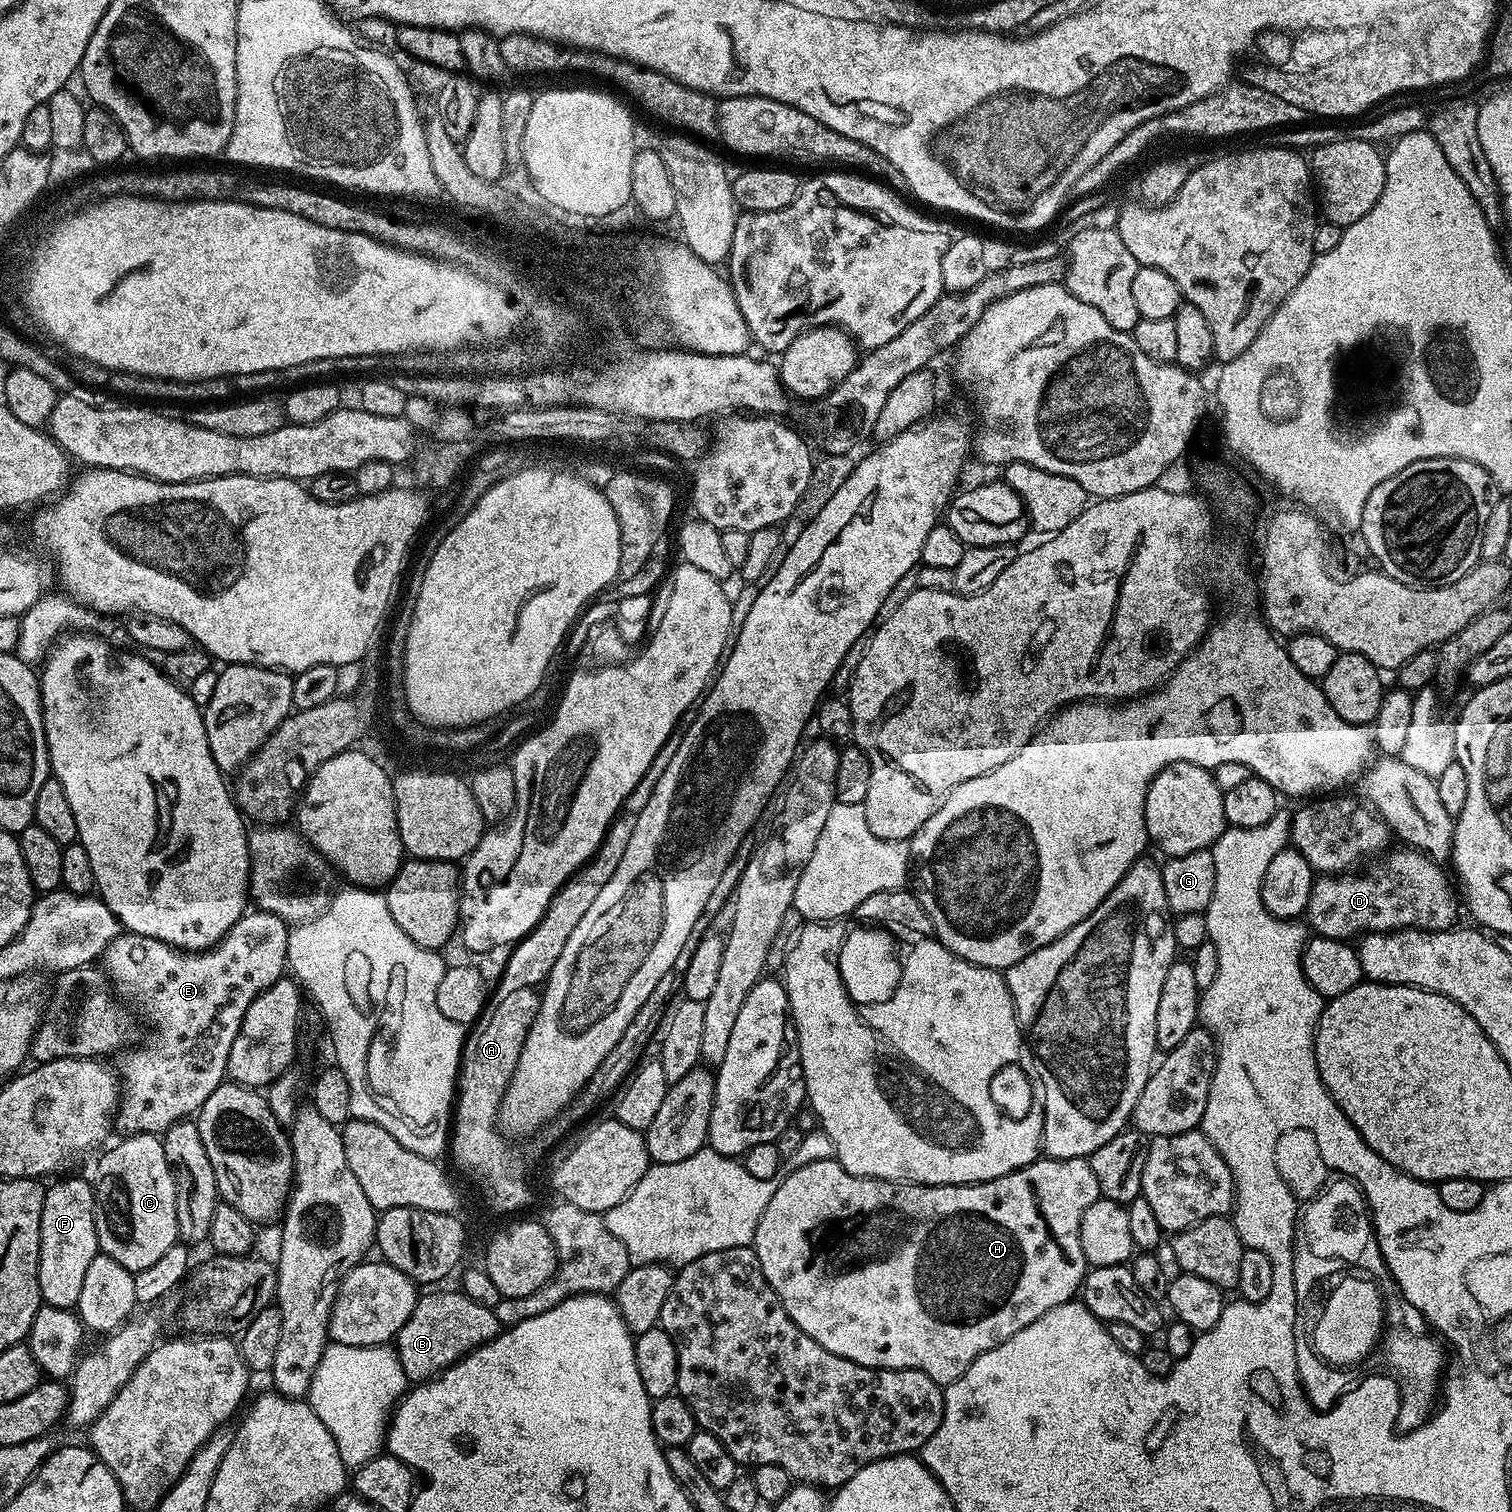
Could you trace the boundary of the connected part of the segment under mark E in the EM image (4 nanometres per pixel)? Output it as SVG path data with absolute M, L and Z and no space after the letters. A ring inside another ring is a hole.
M248 910L216 945L202 952L185 952L158 938L127 930L121 931L114 942L106 946L102 957L104 975L111 982L117 997L137 1013L140 1011L152 1027L144 1048L134 1049L120 1068L123 1092L114 1113L114 1124L117 1129L121 1128L121 1133L129 1136L136 1136L139 1132L163 1134L171 1124L199 1113L206 1098L219 1084L225 1083L230 1046L240 1029L241 1018L257 994L285 973L288 930L289 925L282 918L269 912Z

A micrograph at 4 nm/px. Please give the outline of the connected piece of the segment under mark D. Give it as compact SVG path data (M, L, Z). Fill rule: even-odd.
M1411 846L1399 847L1393 847L1383 858L1369 863L1368 872L1321 875L1312 886L1306 913L1307 927L1315 935L1345 942L1369 932L1398 932L1401 928L1441 932L1453 927L1460 908L1456 905L1458 892L1450 876L1448 881L1447 874L1440 869L1443 867L1431 856L1425 856Z

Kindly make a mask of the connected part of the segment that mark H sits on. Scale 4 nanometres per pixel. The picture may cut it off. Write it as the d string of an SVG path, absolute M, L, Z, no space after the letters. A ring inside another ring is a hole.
M1038 1158L1034 1163L1020 1168L1017 1172L1011 1172L1002 1178L994 1178L981 1184L905 1184L891 1180L875 1180L872 1176L855 1176L850 1174L841 1166L837 1159L810 1162L801 1168L791 1169L787 1174L789 1175L788 1177L785 1175L780 1180L778 1190L774 1190L774 1198L770 1198L766 1210L762 1210L762 1218L758 1218L758 1230L754 1234L751 1247L756 1249L758 1262L762 1266L762 1274L766 1274L766 1282L770 1282L770 1286L778 1294L786 1314L790 1314L793 1322L810 1338L814 1338L814 1342L818 1342L818 1346L830 1350L830 1354L838 1354L842 1358L846 1358L850 1362L858 1362L862 1366L870 1366L871 1368L909 1368L910 1370L918 1370L922 1374L926 1374L931 1380L941 1386L952 1384L958 1378L962 1378L962 1374L966 1374L968 1367L979 1356L986 1354L986 1350L994 1350L1002 1342L1006 1342L1006 1338L1014 1338L1014 1334L1018 1334L1018 1330L1022 1330L1026 1326L1030 1326L1030 1322L1042 1318L1042 1314L1046 1314L1046 1310L1054 1310L1054 1306L1062 1306L1068 1300L1073 1299L1081 1291L1084 1277L1090 1268L1086 1258L1082 1254L1080 1227L1082 1226L1082 1214L1086 1214L1086 1210L1095 1200L1101 1199L1101 1194L1098 1178L1094 1178L1094 1170L1090 1170L1088 1161L1084 1158L1070 1158L1069 1160Z

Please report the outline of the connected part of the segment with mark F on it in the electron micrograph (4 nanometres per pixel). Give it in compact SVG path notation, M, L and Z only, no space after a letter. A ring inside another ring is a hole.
M87 1179L60 1180L57 1184L47 1185L40 1219L40 1265L38 1266L40 1299L47 1307L69 1310L76 1307L78 1294L82 1294L82 1282L86 1278L86 1270L100 1252L100 1243L96 1237L95 1206L96 1199L92 1193L92 1185Z

